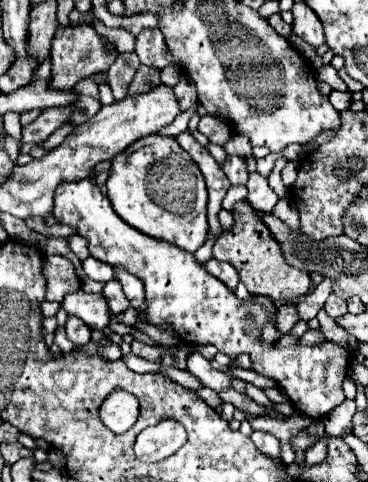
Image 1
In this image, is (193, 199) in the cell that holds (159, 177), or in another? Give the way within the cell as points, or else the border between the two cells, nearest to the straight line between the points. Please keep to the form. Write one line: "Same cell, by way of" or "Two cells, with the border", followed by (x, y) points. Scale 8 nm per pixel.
Same cell, by way of (181, 184)

